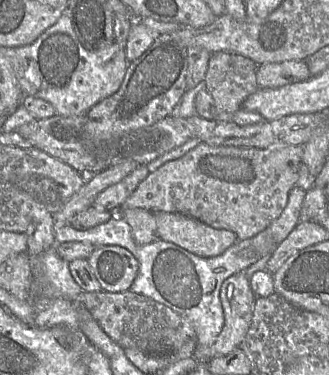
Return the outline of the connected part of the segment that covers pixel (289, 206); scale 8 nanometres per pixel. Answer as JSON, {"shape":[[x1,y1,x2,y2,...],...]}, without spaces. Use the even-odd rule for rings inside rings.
{"shape":[[294,186,288,196,281,215,264,231,254,237,238,240,222,254,215,257,200,257,171,242,158,239,149,244,135,242,132,229,120,215,87,230,77,230,70,224,55,229,56,244,82,241,95,247,113,245,130,251,139,262,137,276,129,291,141,294,159,302,188,320,196,333,197,347,211,347,224,326,224,313,220,302,220,288,230,276,245,272,250,280,258,271,266,271,271,253,286,239,300,221,300,210,306,191]]}

